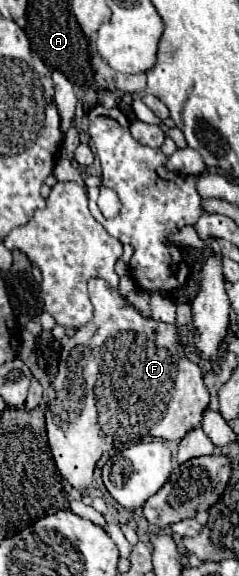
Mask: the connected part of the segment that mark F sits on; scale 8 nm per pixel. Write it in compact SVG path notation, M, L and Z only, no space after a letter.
M100 278L88 282L94 318L76 330L72 338L62 340L58 374L52 382L56 400L46 408L46 434L52 458L60 474L78 490L90 486L96 462L106 450L112 450L112 434L128 434L128 442L148 436L164 440L182 440L184 434L198 428L202 412L208 406L208 390L202 380L202 370L194 364L182 346L180 328L192 320L190 302L180 302L180 312L174 324L144 318L136 308L130 308L124 296L106 286Z

